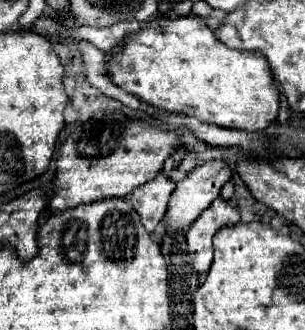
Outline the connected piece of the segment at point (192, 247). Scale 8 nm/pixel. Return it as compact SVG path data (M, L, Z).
M217 197L213 205L209 205L191 225L187 231L187 253L193 255L191 265L195 271L207 271L213 259L213 247L211 239L223 225L235 225L239 221L239 209L231 205L231 201L225 201L223 197Z

